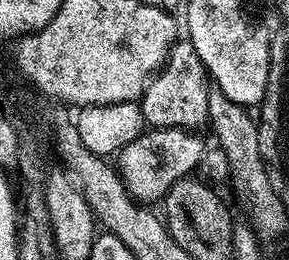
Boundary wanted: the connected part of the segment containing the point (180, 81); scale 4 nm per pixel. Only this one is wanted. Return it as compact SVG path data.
M188 38L175 40L166 63L146 86L140 97L142 119L151 129L184 128L198 130L208 120L208 73L196 52L193 42Z

